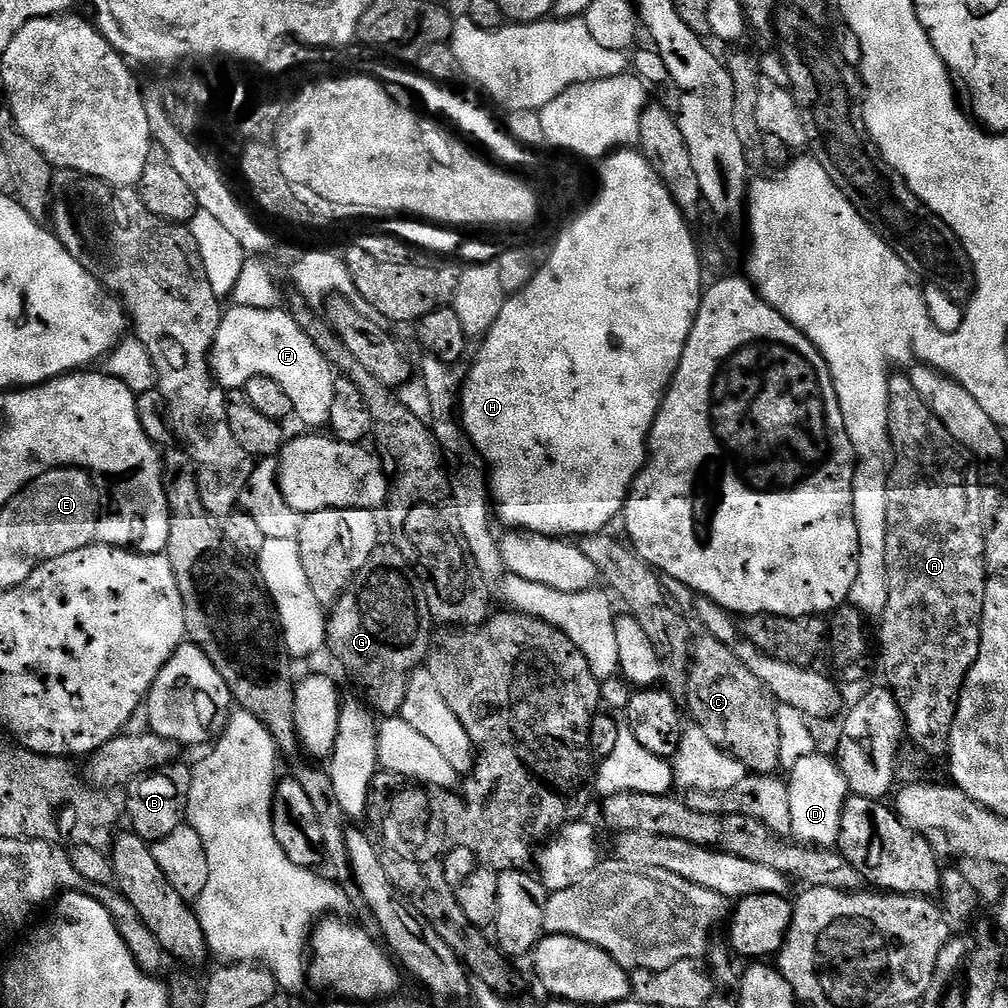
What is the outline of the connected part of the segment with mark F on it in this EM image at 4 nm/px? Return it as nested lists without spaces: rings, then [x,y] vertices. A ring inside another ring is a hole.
[[[232,306],[229,309],[229,312],[227,309],[221,315],[218,334],[215,342],[212,343],[210,353],[212,371],[216,379],[219,380],[220,387],[225,390],[231,390],[231,388],[240,390],[243,389],[245,380],[255,376],[265,376],[278,382],[278,386],[282,386],[286,398],[290,398],[292,403],[295,419],[300,419],[304,424],[327,425],[330,402],[336,393],[334,369],[328,359],[316,349],[315,342],[297,326],[295,315],[289,314],[287,316],[286,313],[280,312],[279,307],[237,308]]]

